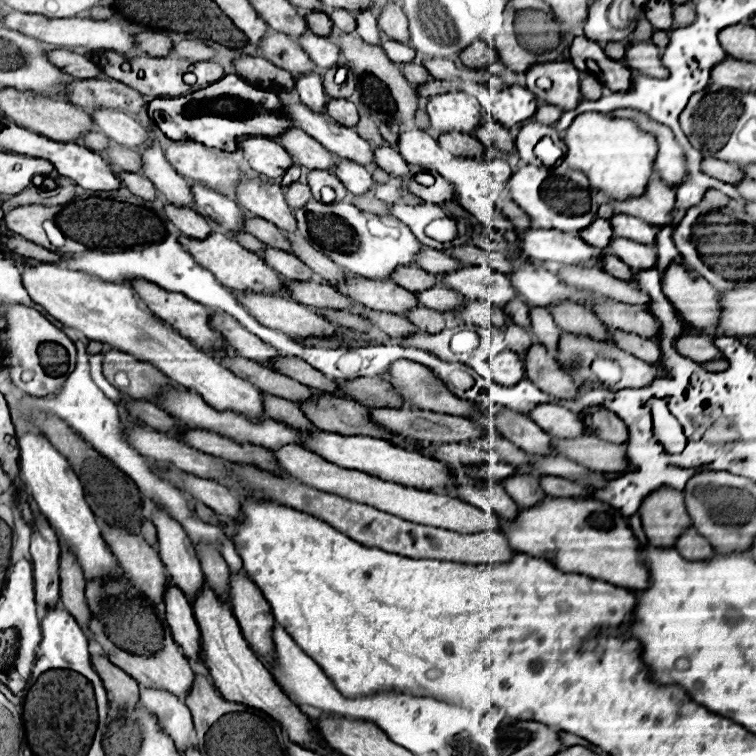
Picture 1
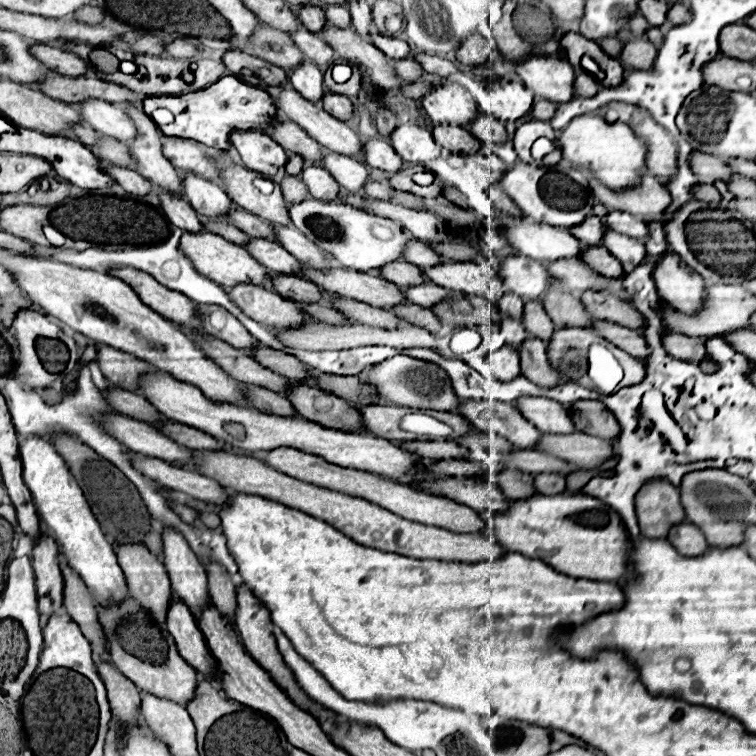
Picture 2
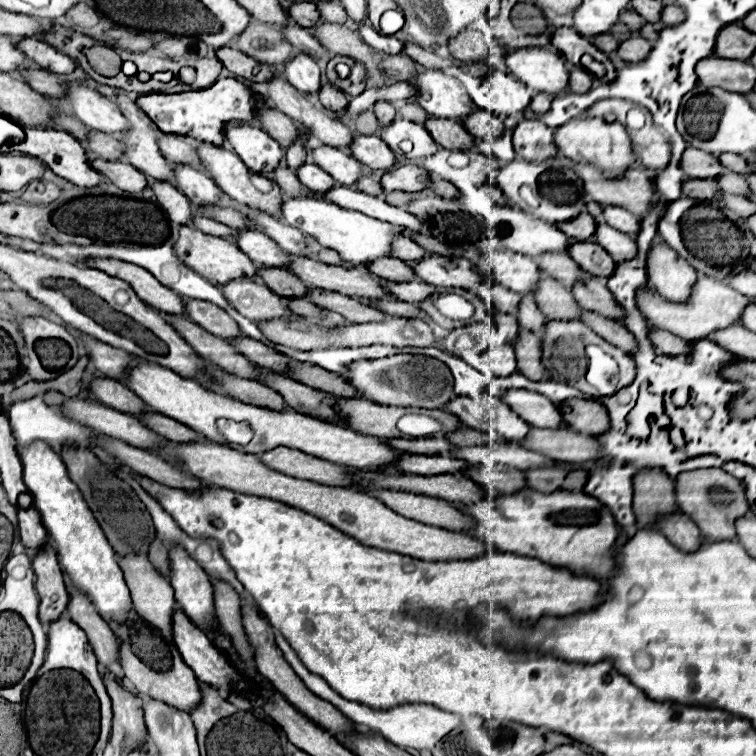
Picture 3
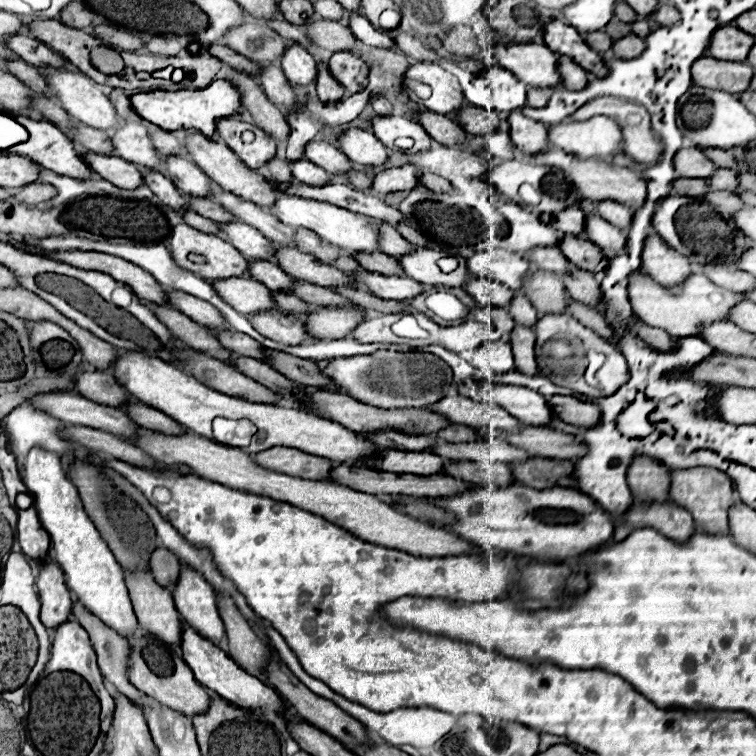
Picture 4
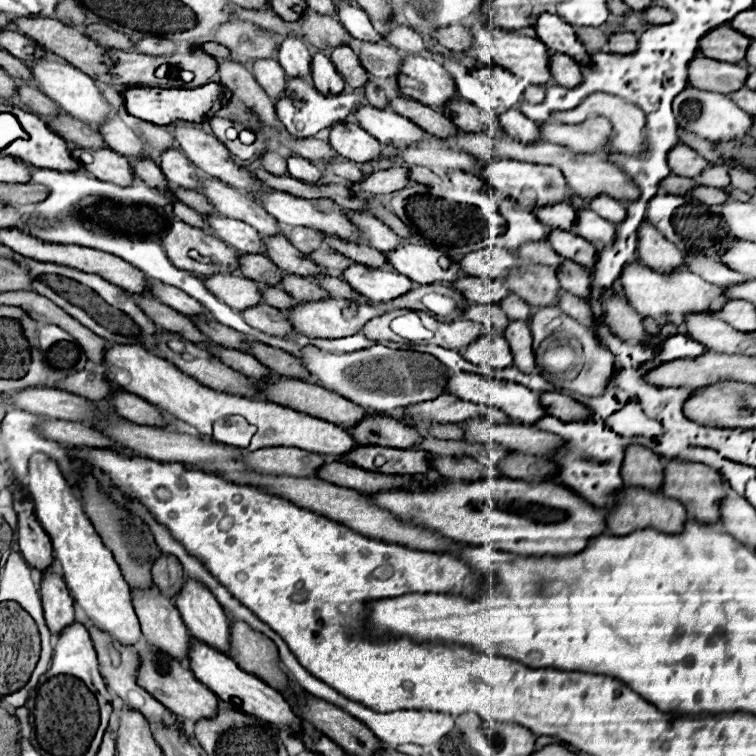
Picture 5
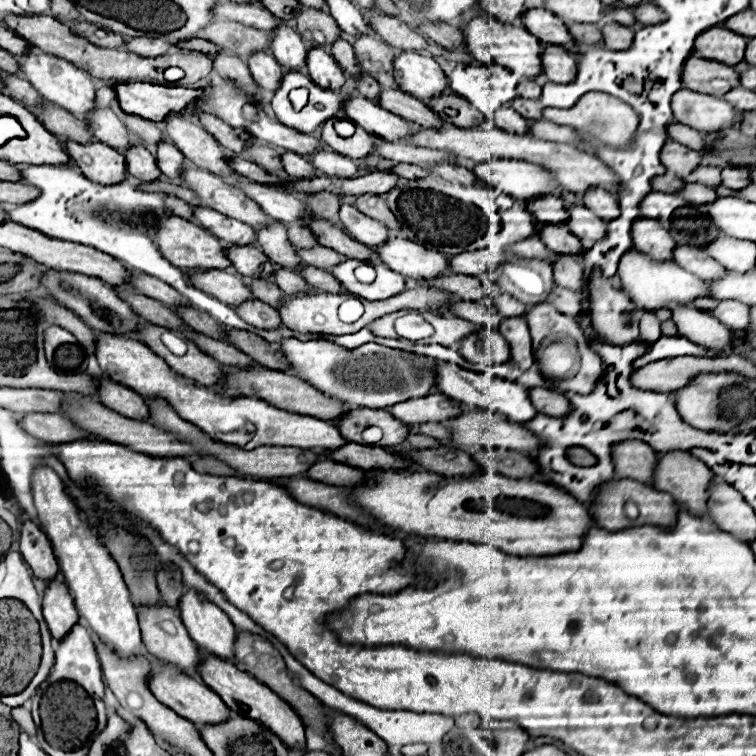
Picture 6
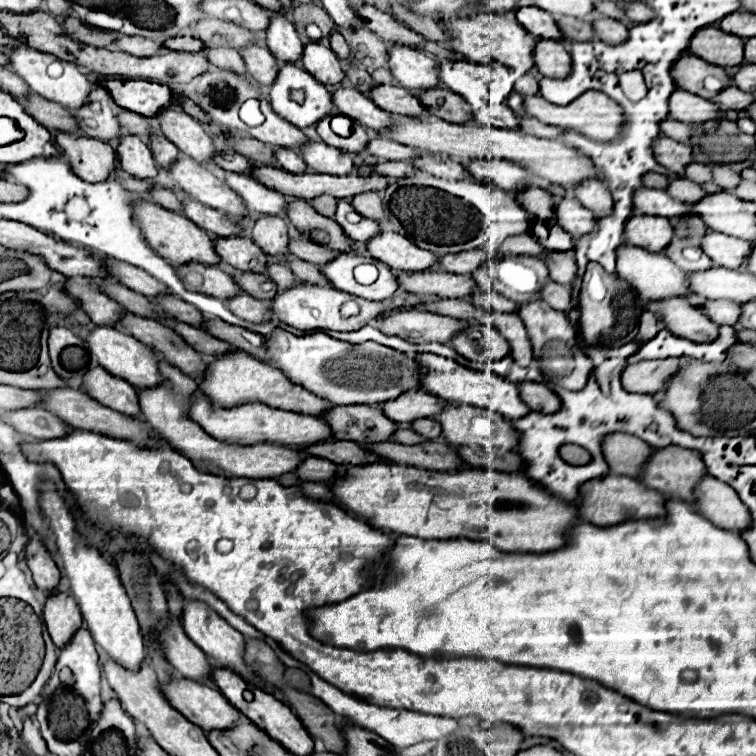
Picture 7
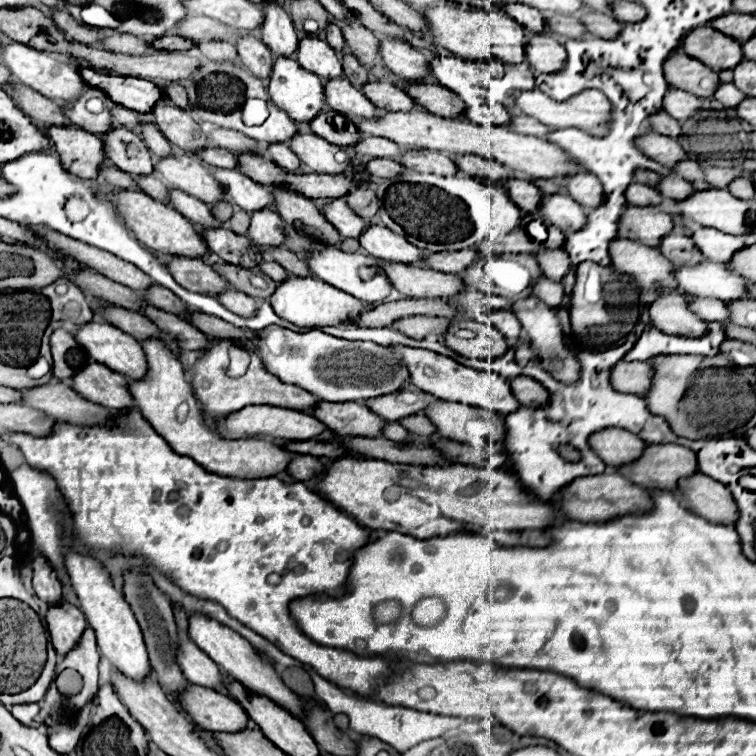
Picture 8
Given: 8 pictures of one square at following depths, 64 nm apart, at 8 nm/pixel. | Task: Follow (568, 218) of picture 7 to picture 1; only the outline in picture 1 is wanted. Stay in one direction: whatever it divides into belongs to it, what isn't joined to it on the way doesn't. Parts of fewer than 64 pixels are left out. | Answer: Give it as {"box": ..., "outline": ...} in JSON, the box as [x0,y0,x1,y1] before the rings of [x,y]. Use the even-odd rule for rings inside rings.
{"box":[608,236,654,270],"outline":[[[612,236],[610,246],[608,246],[622,262],[626,262],[632,270],[646,270],[646,266],[654,266],[654,250],[650,246],[628,240],[628,238],[618,238]]]}

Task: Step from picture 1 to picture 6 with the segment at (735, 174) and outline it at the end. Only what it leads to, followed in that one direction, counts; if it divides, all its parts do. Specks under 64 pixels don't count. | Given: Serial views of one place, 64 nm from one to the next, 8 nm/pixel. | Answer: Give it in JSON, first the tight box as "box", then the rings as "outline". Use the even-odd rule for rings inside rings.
{"box":[660,140,700,178],"outline":[[[668,140],[662,150],[660,150],[660,160],[662,164],[678,174],[680,178],[686,178],[696,166],[700,166],[700,154],[696,150],[690,150],[674,140]]]}

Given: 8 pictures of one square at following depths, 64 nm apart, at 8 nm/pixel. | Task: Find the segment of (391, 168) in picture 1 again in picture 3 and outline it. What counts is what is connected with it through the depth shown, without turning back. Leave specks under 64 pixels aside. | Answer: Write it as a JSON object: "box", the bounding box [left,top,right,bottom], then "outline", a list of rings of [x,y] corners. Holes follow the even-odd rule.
{"box":[348,134,394,170],"outline":[[[356,134],[352,144],[348,146],[350,156],[354,156],[360,164],[372,168],[372,170],[390,170],[394,166],[394,154],[392,150],[382,142],[378,136],[364,136]]]}

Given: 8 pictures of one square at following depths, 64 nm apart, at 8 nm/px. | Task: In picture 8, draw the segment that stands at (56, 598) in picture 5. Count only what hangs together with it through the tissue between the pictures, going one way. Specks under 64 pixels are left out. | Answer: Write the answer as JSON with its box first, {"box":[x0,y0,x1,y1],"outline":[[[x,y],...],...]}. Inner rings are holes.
{"box":[46,602,86,656],"outline":[[[68,602],[50,606],[46,614],[46,624],[48,624],[52,644],[60,656],[76,648],[86,630],[84,614],[76,606],[70,606]]]}

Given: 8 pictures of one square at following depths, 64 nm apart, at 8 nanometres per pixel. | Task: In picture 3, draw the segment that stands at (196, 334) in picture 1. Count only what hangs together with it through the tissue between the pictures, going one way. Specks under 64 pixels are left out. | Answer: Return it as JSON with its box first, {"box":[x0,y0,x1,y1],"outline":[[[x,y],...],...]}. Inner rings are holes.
{"box":[86,258,184,316],"outline":[[[94,258],[88,260],[86,266],[94,266],[98,270],[106,270],[106,274],[114,274],[114,278],[122,278],[124,282],[132,284],[138,298],[142,298],[146,304],[168,312],[168,314],[182,314],[184,316],[184,302],[178,294],[172,290],[166,290],[150,272],[142,270],[140,266],[134,266],[130,262],[114,260],[114,258]]]}

